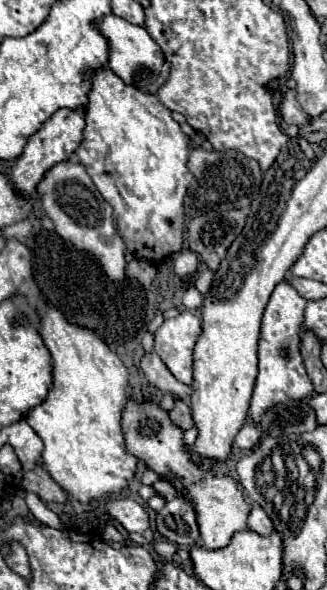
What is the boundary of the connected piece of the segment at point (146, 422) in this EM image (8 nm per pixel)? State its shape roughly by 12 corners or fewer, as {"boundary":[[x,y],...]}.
{"boundary":[[128,396],[126,450],[194,500],[206,550],[248,530],[250,506],[226,474],[200,468],[184,430]]}

